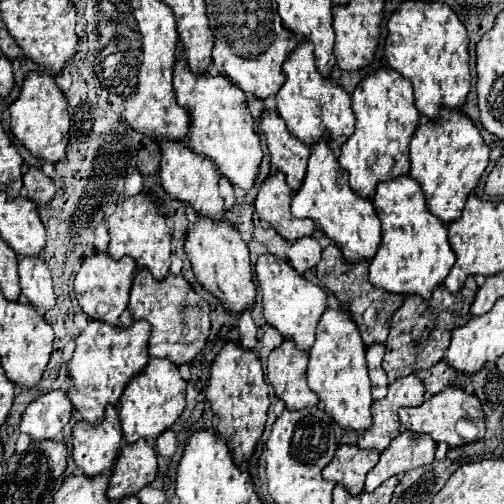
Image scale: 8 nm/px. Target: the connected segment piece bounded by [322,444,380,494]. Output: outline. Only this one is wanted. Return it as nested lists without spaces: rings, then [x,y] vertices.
[[[342,444],[332,462],[322,470],[322,476],[326,480],[344,484],[352,494],[360,494],[364,490],[364,478],[378,462],[378,456],[380,454],[376,450],[362,450],[352,444]]]

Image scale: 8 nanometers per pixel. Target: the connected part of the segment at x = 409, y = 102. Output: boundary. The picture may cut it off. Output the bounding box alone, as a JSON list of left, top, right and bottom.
[340,68,420,198]

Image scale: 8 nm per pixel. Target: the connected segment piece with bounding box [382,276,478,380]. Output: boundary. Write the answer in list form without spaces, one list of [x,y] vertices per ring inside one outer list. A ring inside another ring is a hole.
[[[468,276],[468,280],[464,282],[464,288],[456,294],[448,292],[444,284],[440,284],[432,292],[430,300],[424,300],[422,296],[406,296],[404,304],[390,318],[390,334],[384,344],[386,354],[382,360],[382,368],[388,374],[388,378],[394,380],[400,376],[408,376],[416,370],[426,370],[426,368],[432,368],[436,362],[440,362],[450,344],[452,330],[468,322],[470,304],[476,292],[478,292],[478,286],[474,282],[474,276]]]

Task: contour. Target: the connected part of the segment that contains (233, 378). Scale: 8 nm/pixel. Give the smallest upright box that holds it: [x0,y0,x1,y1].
[206,342,270,464]

